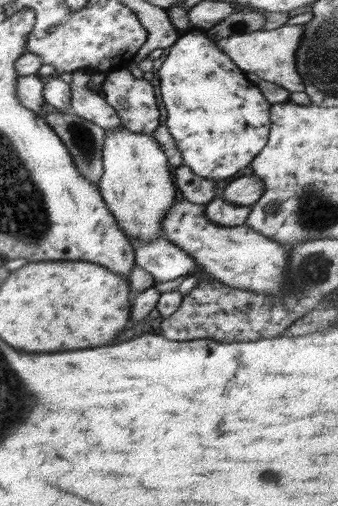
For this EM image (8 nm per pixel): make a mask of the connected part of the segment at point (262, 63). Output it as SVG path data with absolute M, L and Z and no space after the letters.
M282 25L272 30L260 29L251 33L240 33L238 36L215 40L217 47L227 54L234 64L246 73L253 72L261 79L278 84L290 93L304 92L305 86L296 70L296 53L300 44L304 27L302 25Z

